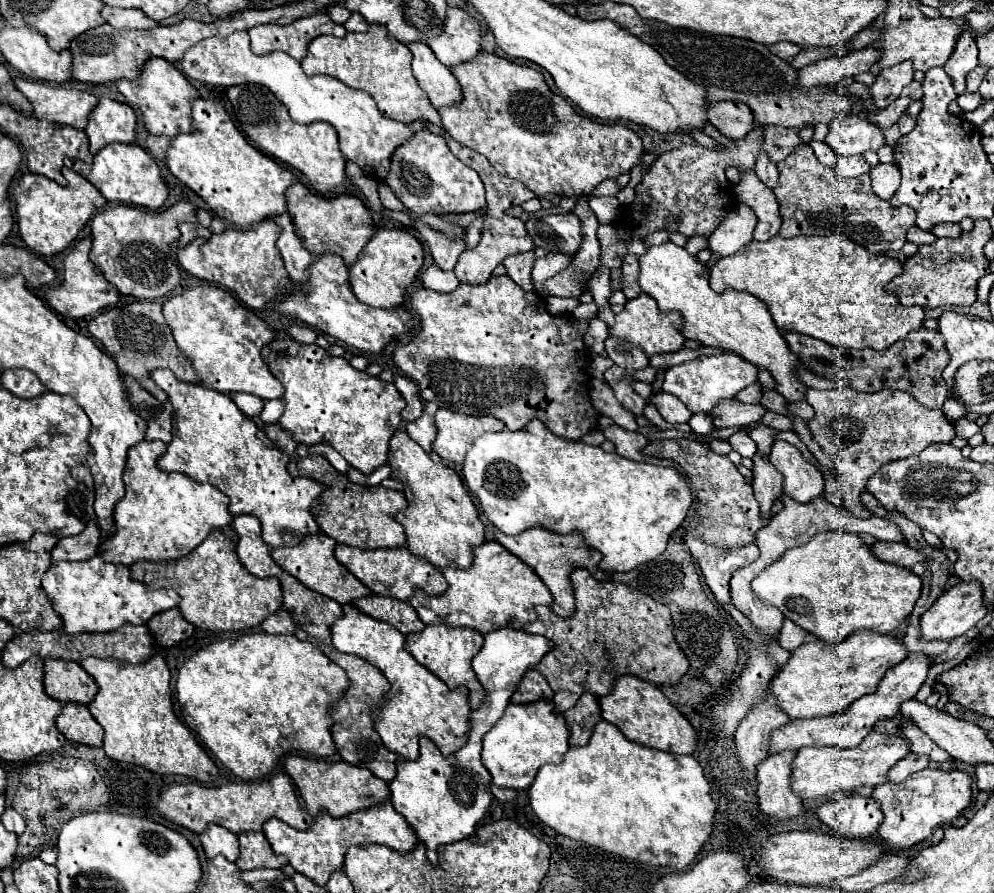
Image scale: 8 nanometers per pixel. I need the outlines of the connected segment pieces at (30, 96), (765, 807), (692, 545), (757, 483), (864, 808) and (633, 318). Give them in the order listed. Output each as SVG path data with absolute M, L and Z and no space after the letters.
M14 79L18 91L34 105L34 117L58 125L70 125L76 129L86 127L88 113L94 109L98 99L86 91L72 87L56 87L30 79Z
M776 753L776 757L766 757L760 763L760 771L758 771L758 805L760 809L776 819L794 819L802 813L802 801L792 793L790 785L788 785L788 777L790 777L790 763L794 759L796 753Z
M692 521L686 529L686 545L692 553L692 557L698 561L706 585L712 589L716 601L720 605L730 603L730 593L728 593L728 581L732 573L740 567L750 565L758 557L758 547L754 543L744 545L740 549L724 549L716 545L708 545L700 541L694 533L696 521Z
M758 453L754 455L754 497L760 505L760 517L762 519L770 519L772 513L772 505L776 501L776 497L780 499L782 495L782 477L780 473L770 465L768 459L758 457Z
M840 795L822 803L816 813L822 823L848 839L870 839L882 823L882 811L876 801L860 795Z
M640 293L636 299L626 301L624 311L616 315L614 325L610 327L610 335L626 339L630 345L640 347L646 353L646 357L654 357L654 355L664 355L664 353L674 353L674 351L684 349L686 339L680 333L680 325L682 325L680 313L660 311L652 297Z

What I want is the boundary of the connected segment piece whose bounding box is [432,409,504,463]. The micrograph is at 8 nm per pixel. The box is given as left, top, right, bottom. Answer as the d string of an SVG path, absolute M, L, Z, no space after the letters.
M438 409L436 427L438 427L438 437L432 443L432 449L442 459L462 463L468 447L474 443L476 437L488 431L502 431L504 423L490 415L470 417L450 409Z

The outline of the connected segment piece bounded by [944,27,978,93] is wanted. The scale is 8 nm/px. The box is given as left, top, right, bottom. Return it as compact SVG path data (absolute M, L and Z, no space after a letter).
M962 29L964 33L960 33L956 49L952 59L946 61L944 69L948 71L948 75L954 81L954 89L957 93L962 93L966 89L964 85L964 77L968 71L972 71L978 65L978 49L976 49L976 41L970 33L970 29Z

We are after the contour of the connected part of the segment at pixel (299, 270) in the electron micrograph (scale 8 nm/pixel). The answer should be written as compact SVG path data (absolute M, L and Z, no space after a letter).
M288 213L276 215L276 217L272 217L272 221L282 227L282 233L280 233L276 245L282 253L284 265L286 265L292 281L304 281L304 273L308 273L306 269L312 263L312 255L302 247L302 241L298 239L298 235L294 231L294 225L292 225L292 219Z

